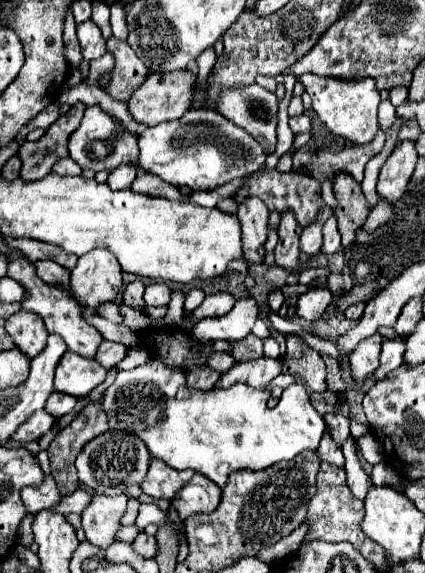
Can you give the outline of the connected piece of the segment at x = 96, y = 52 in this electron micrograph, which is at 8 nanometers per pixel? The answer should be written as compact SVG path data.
M91 20L77 24L77 38L79 38L81 54L85 60L97 60L107 52L105 38L101 36L101 30L97 28L97 24Z

